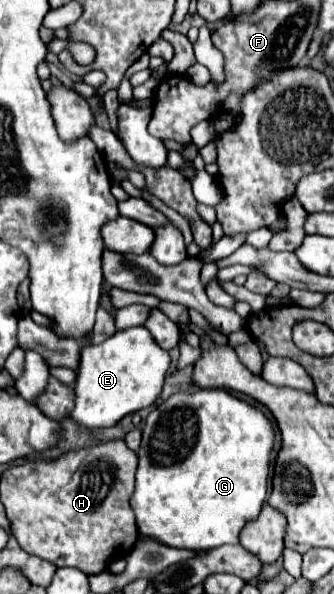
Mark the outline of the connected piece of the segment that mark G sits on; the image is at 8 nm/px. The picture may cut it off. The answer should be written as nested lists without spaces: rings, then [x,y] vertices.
[[[197,389],[189,395],[187,393],[171,395],[167,401],[163,401],[159,407],[155,407],[149,413],[145,429],[143,429],[143,441],[137,451],[139,467],[137,467],[137,475],[135,475],[135,491],[129,499],[129,503],[131,503],[131,509],[135,511],[139,533],[159,541],[161,545],[175,547],[175,549],[189,549],[189,551],[195,551],[195,547],[219,547],[225,543],[239,543],[239,531],[245,527],[245,523],[253,521],[259,515],[259,511],[265,503],[271,449],[273,449],[273,423],[271,423],[271,419],[267,419],[261,413],[261,409],[249,405],[247,401],[241,401],[223,389]]]

